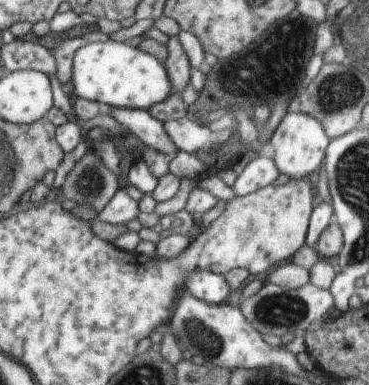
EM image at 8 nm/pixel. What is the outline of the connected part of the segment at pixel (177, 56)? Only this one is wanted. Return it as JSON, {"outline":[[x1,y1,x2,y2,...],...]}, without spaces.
{"outline":[[170,36,167,42,168,57,164,62,173,91,181,92,190,83,190,67,188,56,178,36]]}

